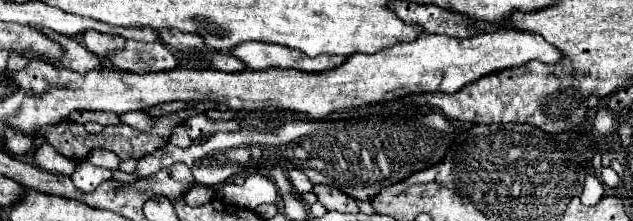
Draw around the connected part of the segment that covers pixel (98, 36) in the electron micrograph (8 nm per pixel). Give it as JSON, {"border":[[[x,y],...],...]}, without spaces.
{"border":[[[86,30],[84,32],[84,46],[94,52],[96,56],[104,56],[108,50],[120,50],[124,46],[124,38],[122,36],[114,36],[114,34],[102,34],[96,30]]]}

